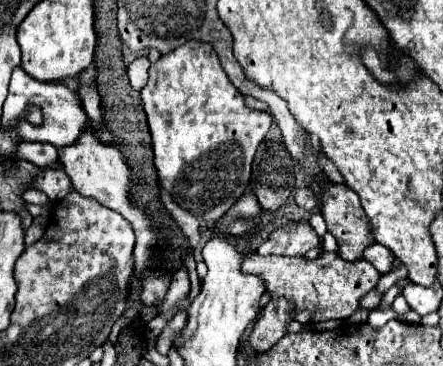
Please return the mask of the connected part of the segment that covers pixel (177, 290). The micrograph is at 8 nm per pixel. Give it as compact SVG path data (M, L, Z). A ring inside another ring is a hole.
M182 267L173 275L164 303L158 308L158 315L176 309L180 300L189 294L190 286L188 270Z

